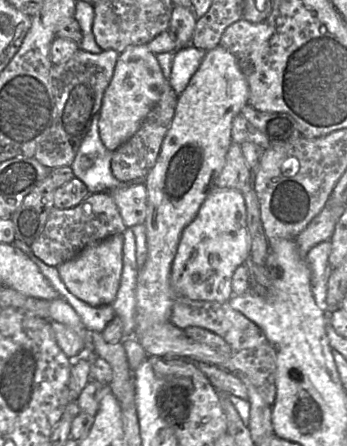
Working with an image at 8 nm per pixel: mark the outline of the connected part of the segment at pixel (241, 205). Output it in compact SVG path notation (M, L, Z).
M214 188L200 207L195 219L181 234L178 249L172 263L170 283L178 297L191 300L227 302L233 296L232 277L235 270L250 257L250 235L247 228L246 202L237 189Z

